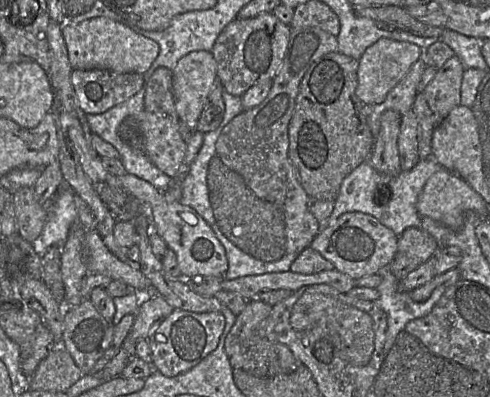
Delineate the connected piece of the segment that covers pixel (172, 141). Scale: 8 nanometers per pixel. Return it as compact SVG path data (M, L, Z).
M166 67L157 68L148 82L142 111L127 117L120 124L118 133L125 143L144 153L160 171L178 178L184 169L187 143L179 132L180 119L175 109L172 83L172 71Z

